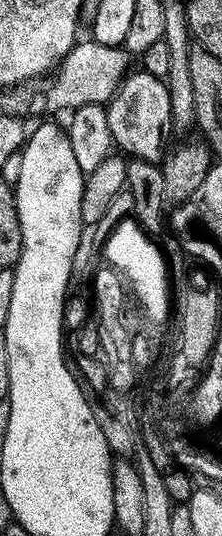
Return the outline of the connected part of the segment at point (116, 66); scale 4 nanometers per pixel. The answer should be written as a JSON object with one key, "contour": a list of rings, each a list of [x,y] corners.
{"contour":[[[94,41],[76,42],[71,52],[55,68],[50,76],[51,81],[40,91],[32,93],[27,107],[33,114],[39,115],[42,111],[70,113],[81,105],[93,105],[94,103],[106,105],[110,103],[119,86],[127,78],[129,68],[132,66],[131,62],[133,62],[132,56],[123,47],[101,45]]]}

